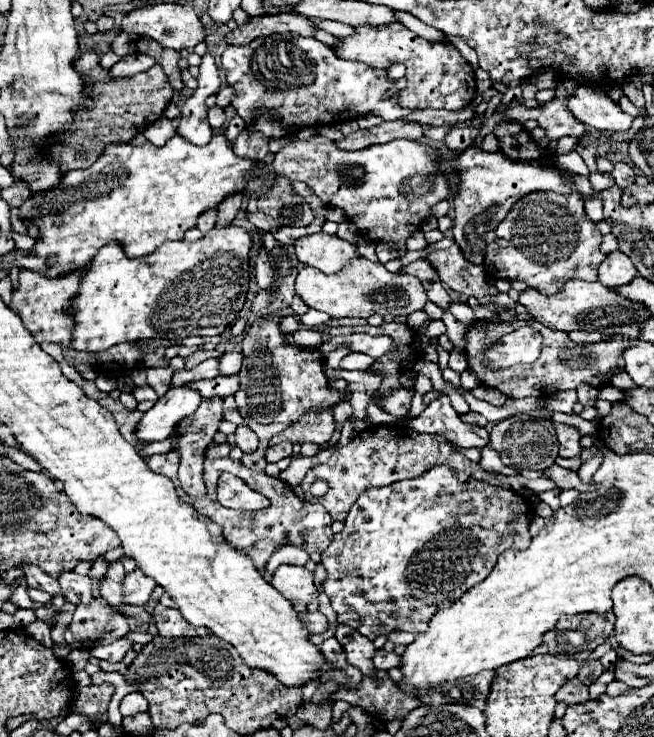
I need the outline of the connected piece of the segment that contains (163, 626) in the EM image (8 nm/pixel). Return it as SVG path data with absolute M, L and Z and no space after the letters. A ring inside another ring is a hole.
M157 605L153 611L153 619L157 623L161 637L207 637L211 631L207 627L193 627L183 619L183 615L177 609L169 609L163 605Z

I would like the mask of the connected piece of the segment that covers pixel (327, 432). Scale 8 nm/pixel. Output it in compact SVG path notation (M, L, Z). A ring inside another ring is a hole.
M321 409L321 411L309 411L305 413L293 427L287 427L285 431L277 433L269 443L281 443L281 441L291 441L291 443L327 443L335 431L335 417L331 409Z

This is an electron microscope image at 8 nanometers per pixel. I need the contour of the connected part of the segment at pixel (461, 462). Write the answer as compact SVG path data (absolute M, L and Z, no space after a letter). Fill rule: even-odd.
M371 425L367 429L363 429L357 437L353 437L349 441L349 445L341 447L339 451L335 451L327 463L315 465L313 469L307 471L301 487L307 493L307 501L313 503L321 503L329 515L333 517L333 521L345 521L351 505L357 501L357 497L371 489L371 487L385 487L391 485L395 481L401 479L409 479L409 477L419 477L425 471L429 471L433 465L449 465L457 471L465 471L469 475L473 475L475 479L489 483L489 485L497 485L497 487L509 487L513 491L521 491L521 489L535 489L535 491L547 491L547 489L555 489L553 483L549 483L549 479L525 479L521 475L515 477L505 477L499 473L489 473L485 471L479 463L475 463L475 471L473 471L473 461L469 461L463 453L459 453L451 443L447 441L439 441L439 435L425 435L425 433L417 433L411 427L405 425ZM315 479L323 479L329 485L329 491L323 497L309 497L309 485Z

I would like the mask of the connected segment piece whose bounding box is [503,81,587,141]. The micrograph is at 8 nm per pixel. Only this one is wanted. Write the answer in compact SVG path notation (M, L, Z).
M563 81L559 85L559 99L551 99L547 103L543 103L541 107L527 107L527 105L515 105L507 111L503 111L503 117L513 119L517 123L525 123L529 119L535 119L539 123L539 127L545 129L547 139L549 141L559 141L561 137L569 135L569 137L585 137L587 127L577 121L573 117L573 113L569 113L569 109L565 109L565 99L569 99L567 95L571 95L577 87L577 81Z

